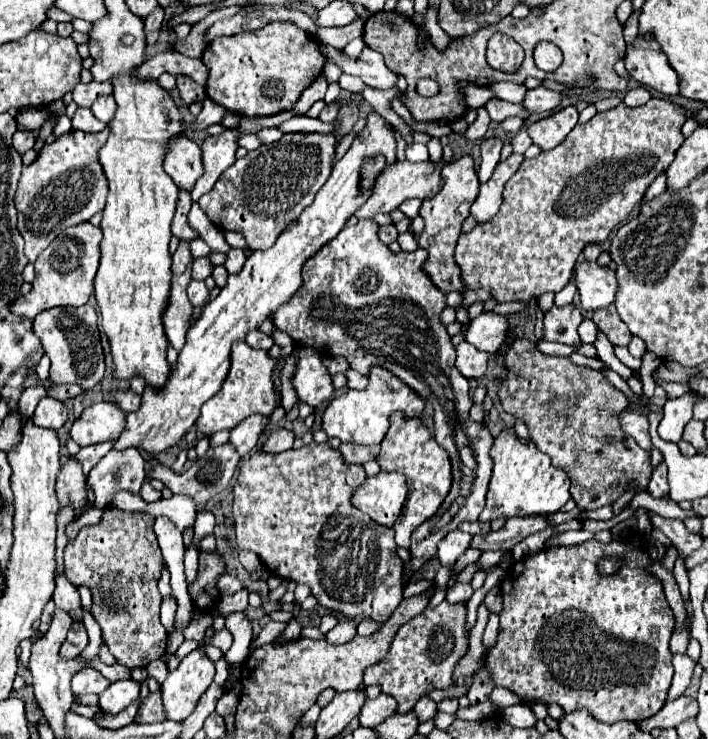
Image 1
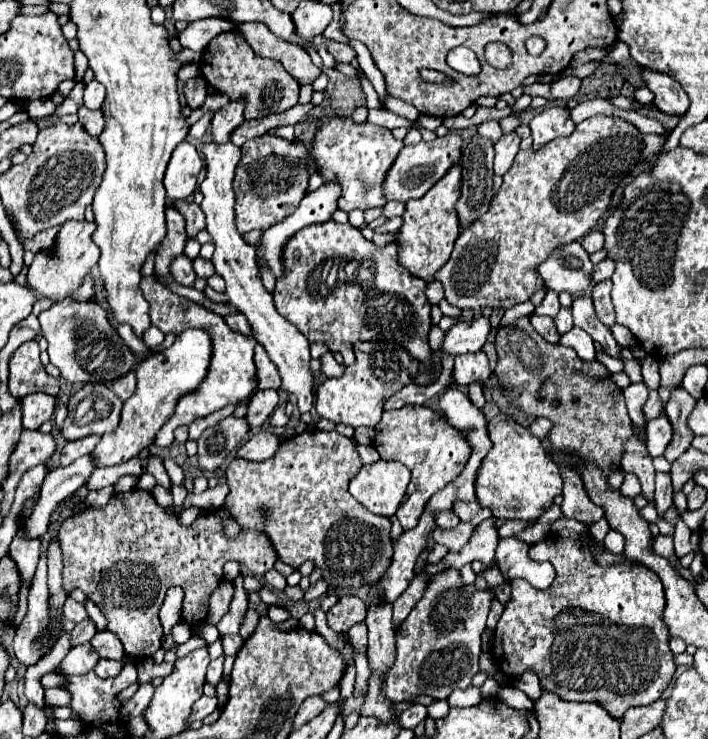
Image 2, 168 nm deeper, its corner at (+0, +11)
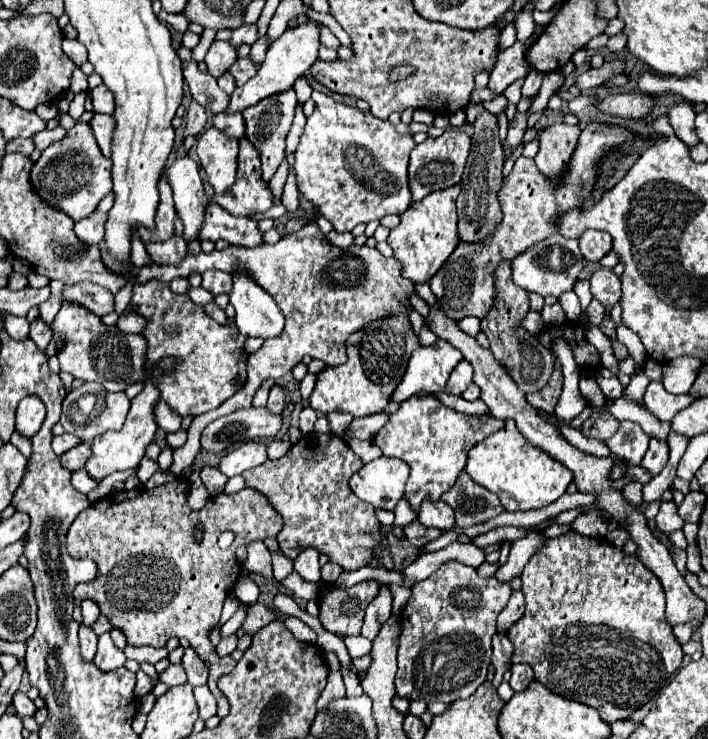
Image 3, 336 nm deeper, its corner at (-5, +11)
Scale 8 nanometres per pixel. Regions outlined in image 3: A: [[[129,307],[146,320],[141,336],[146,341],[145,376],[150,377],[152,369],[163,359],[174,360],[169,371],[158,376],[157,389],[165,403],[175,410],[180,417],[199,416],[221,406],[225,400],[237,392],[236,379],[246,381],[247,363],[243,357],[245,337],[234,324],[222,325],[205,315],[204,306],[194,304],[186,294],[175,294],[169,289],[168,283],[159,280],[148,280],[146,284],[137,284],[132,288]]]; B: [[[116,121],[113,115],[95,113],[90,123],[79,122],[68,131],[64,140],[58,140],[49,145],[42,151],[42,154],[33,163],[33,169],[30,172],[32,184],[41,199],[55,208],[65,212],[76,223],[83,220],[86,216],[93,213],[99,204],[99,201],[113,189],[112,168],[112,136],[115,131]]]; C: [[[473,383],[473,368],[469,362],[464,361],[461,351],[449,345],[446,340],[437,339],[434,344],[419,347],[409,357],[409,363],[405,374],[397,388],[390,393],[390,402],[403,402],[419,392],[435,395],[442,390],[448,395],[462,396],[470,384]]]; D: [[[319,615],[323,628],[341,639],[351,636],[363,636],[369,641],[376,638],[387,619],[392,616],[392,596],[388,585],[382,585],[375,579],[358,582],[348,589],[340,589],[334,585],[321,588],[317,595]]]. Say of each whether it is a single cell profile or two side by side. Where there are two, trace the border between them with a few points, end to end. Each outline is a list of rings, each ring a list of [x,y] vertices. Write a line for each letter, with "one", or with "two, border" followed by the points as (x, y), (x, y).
A: one
B: two, border (90, 123), (89, 125), (97, 146), (109, 159)
C: two, border (463, 361), (449, 373), (444, 389)
D: two, border (381, 584), (378, 594), (364, 609), (360, 634)

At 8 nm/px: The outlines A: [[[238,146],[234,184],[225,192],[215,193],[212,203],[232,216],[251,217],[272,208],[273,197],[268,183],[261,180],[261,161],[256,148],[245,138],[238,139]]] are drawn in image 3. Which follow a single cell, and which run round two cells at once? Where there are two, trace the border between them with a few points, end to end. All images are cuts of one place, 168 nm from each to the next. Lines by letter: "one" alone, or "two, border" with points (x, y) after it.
A: one

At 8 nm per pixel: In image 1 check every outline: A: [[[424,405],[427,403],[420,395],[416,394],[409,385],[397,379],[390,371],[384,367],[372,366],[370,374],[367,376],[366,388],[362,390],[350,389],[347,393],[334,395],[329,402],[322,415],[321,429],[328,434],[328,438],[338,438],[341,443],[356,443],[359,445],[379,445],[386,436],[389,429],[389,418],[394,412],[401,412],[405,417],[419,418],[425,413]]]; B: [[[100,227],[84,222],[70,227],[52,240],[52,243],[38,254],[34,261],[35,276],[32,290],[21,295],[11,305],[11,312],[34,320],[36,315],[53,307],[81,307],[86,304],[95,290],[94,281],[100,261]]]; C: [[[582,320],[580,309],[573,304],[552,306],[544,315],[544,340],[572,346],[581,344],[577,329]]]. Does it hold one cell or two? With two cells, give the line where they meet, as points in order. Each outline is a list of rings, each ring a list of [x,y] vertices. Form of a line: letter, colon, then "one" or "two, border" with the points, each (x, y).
A: one
B: one
C: one

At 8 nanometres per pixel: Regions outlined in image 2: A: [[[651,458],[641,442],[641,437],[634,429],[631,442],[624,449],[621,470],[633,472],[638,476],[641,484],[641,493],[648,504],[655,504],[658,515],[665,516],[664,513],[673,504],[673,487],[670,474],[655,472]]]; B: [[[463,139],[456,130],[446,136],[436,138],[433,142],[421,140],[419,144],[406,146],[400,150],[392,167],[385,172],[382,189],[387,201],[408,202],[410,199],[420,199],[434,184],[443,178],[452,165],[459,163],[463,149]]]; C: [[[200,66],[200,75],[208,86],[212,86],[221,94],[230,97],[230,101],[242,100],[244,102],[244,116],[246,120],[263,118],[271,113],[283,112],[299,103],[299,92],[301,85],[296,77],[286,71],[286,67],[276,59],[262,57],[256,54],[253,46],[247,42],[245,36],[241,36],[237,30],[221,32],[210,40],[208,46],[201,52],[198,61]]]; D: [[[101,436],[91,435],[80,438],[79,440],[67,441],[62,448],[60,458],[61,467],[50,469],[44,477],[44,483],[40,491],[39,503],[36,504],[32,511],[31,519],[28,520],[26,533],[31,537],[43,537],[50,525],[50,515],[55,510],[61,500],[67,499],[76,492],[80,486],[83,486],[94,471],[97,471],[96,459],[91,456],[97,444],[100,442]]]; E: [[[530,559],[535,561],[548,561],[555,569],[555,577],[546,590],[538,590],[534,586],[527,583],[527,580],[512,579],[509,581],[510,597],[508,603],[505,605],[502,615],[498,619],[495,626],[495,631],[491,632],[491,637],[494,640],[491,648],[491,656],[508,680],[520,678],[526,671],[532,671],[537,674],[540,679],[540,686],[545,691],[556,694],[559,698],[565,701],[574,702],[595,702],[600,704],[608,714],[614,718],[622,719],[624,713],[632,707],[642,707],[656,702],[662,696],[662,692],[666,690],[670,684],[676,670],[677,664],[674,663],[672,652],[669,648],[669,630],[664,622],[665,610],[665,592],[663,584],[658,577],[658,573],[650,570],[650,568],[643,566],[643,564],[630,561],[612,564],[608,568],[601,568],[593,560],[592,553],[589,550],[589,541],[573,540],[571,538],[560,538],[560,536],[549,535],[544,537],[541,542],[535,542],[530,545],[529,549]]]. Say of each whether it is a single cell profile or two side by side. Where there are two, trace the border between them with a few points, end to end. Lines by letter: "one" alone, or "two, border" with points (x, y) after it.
A: two, border (655, 472), (654, 488), (655, 503)
B: one
C: one
D: two, border (90, 454), (82, 455), (72, 463), (61, 467)
E: one

